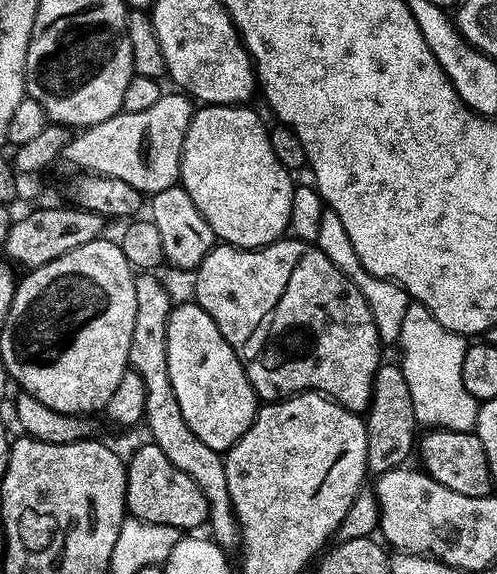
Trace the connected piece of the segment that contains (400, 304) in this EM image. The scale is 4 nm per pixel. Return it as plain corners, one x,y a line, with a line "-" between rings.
326,209
323,217
319,217
319,237
315,244
319,250
363,293
367,301
367,309
371,309
371,317
375,317
375,329
379,333
382,344
396,344
403,329
403,316
407,314
407,305
411,302
409,295
399,283
391,279
375,277
375,273
367,273
363,269
363,261
355,253
355,245
351,245
351,237
347,237
347,229
343,229
343,221
339,221
334,211

